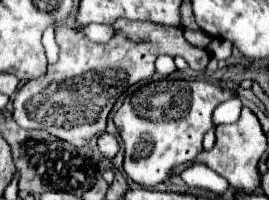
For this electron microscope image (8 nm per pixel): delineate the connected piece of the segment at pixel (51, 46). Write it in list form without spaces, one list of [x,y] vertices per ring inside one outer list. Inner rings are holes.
[[[49,26],[42,36],[42,43],[45,48],[49,64],[55,63],[59,54],[59,46],[55,41],[54,29],[55,26]]]

